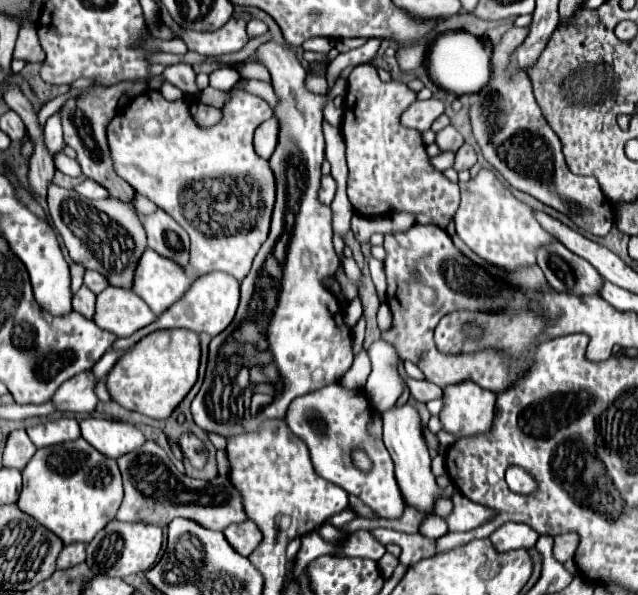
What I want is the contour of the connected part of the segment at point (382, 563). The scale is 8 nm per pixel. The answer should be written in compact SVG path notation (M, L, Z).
M386 552L386 554L384 554L384 556L378 561L378 567L385 579L393 574L398 564L399 559L388 552Z

